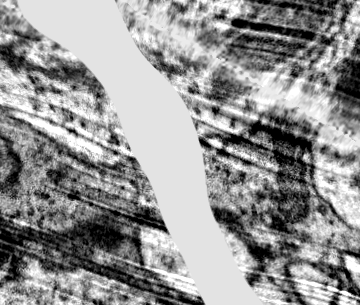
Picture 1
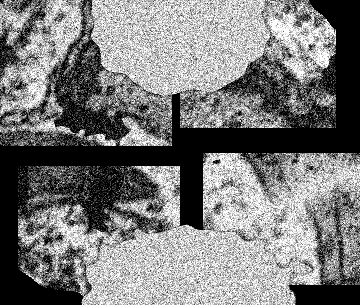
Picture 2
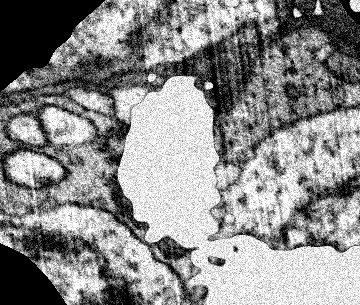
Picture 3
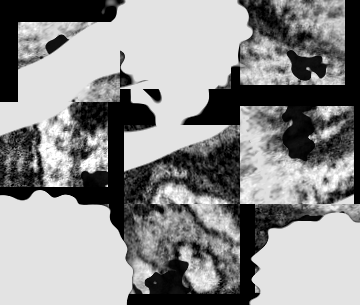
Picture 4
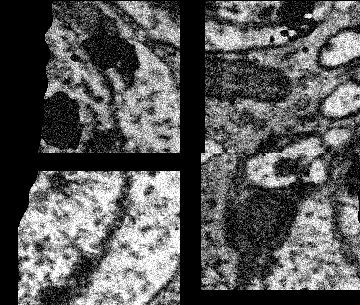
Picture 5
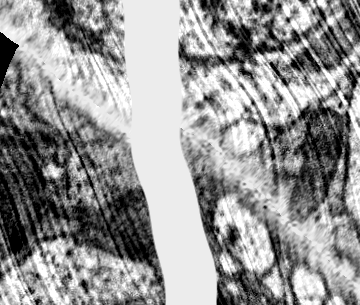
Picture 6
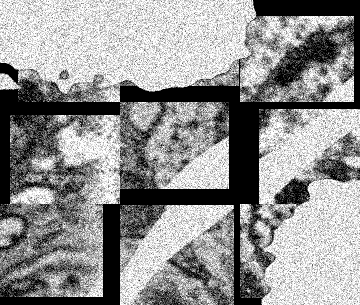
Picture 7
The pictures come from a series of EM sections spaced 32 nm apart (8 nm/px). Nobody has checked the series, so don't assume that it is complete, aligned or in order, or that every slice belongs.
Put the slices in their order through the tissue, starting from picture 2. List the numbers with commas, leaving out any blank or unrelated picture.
2, 1, 3, 4, 6, 5, 7

